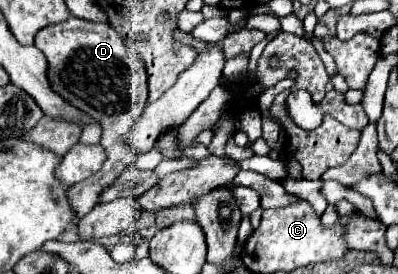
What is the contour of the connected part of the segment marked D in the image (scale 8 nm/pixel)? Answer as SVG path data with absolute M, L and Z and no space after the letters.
M68 18L56 26L46 26L36 34L36 46L48 58L48 78L54 92L66 98L72 106L96 118L104 132L100 144L104 146L106 160L102 168L90 178L74 184L66 194L78 218L88 214L100 198L100 192L110 186L120 172L132 162L130 146L118 142L126 134L134 120L142 114L148 98L148 76L140 54L130 54L120 34L108 24L94 24L80 18Z

